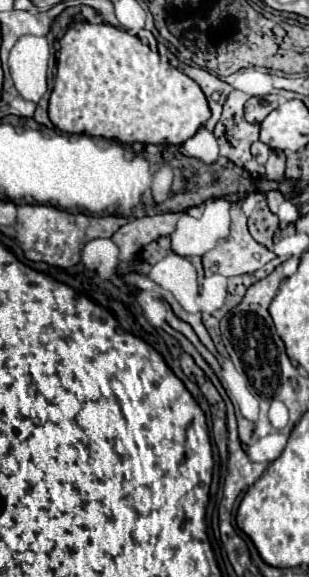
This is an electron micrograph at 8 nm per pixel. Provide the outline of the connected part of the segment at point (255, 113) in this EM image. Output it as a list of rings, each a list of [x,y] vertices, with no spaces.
[[[266,95],[266,97],[252,97],[246,101],[246,121],[260,123],[270,111],[274,111],[280,105],[278,95]]]

